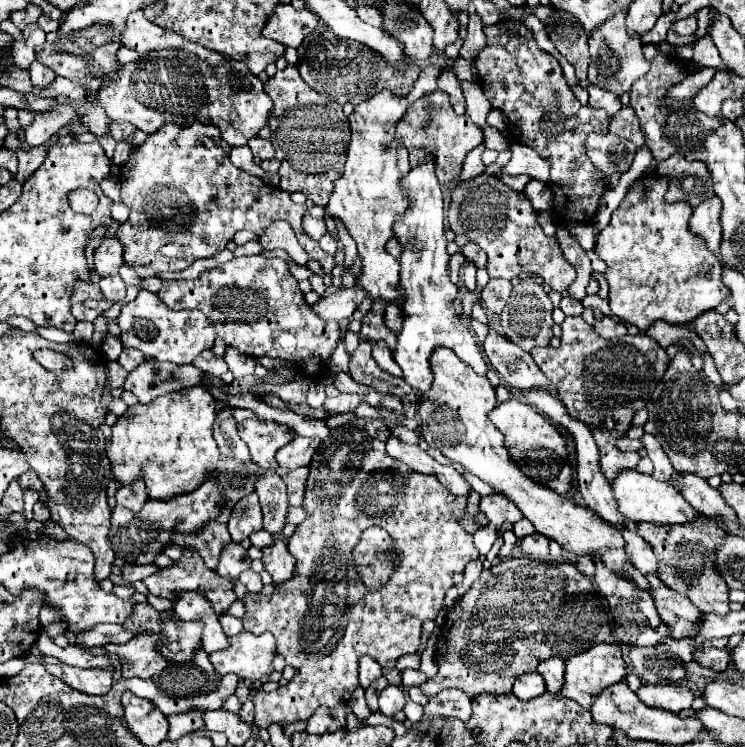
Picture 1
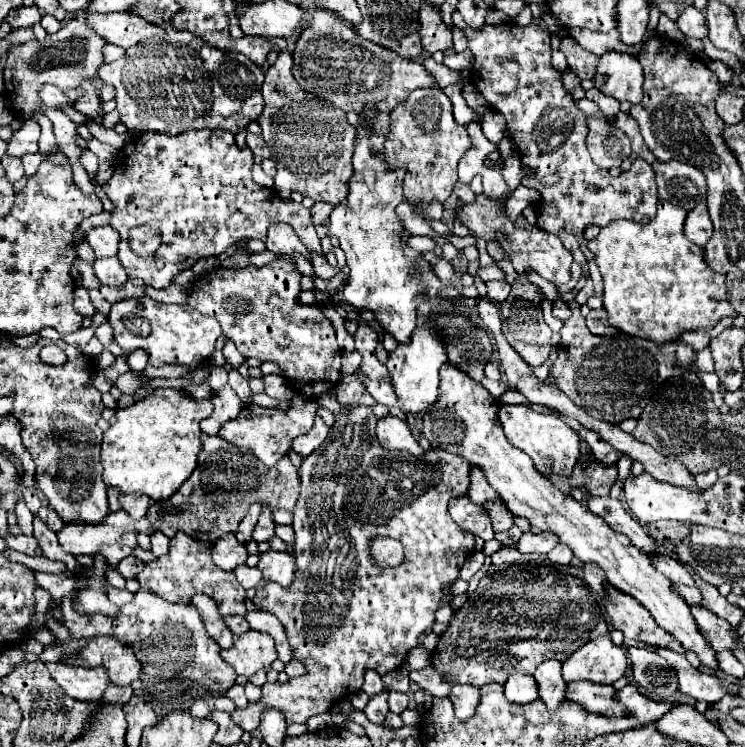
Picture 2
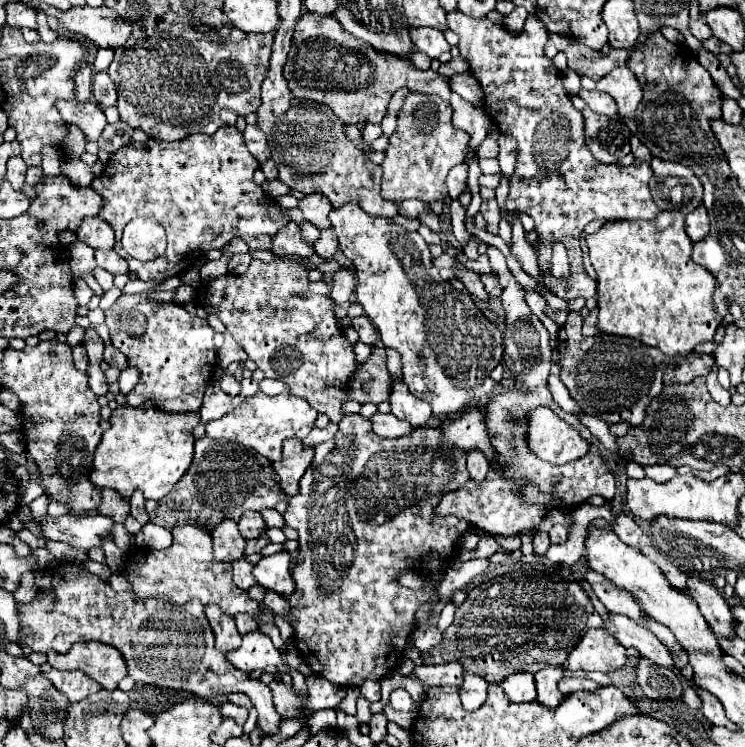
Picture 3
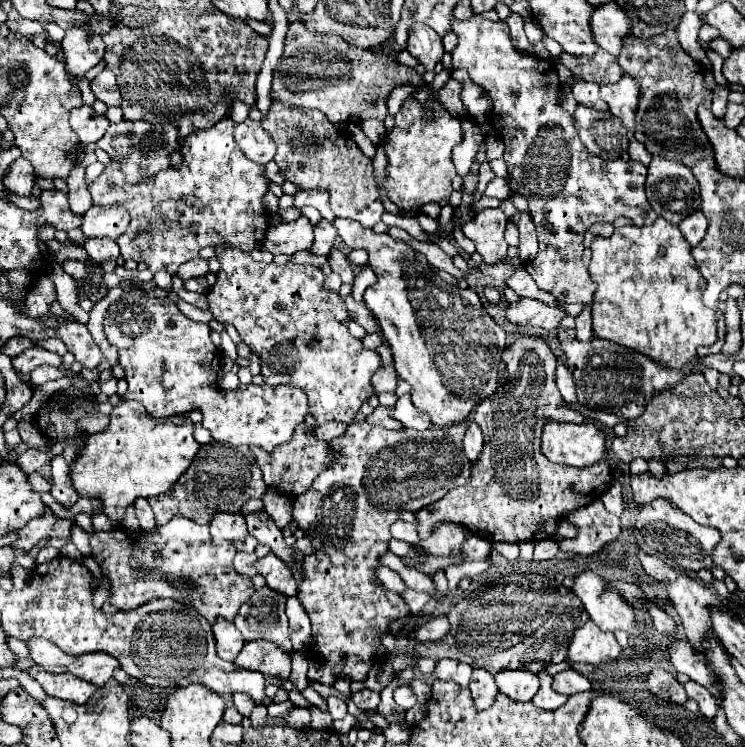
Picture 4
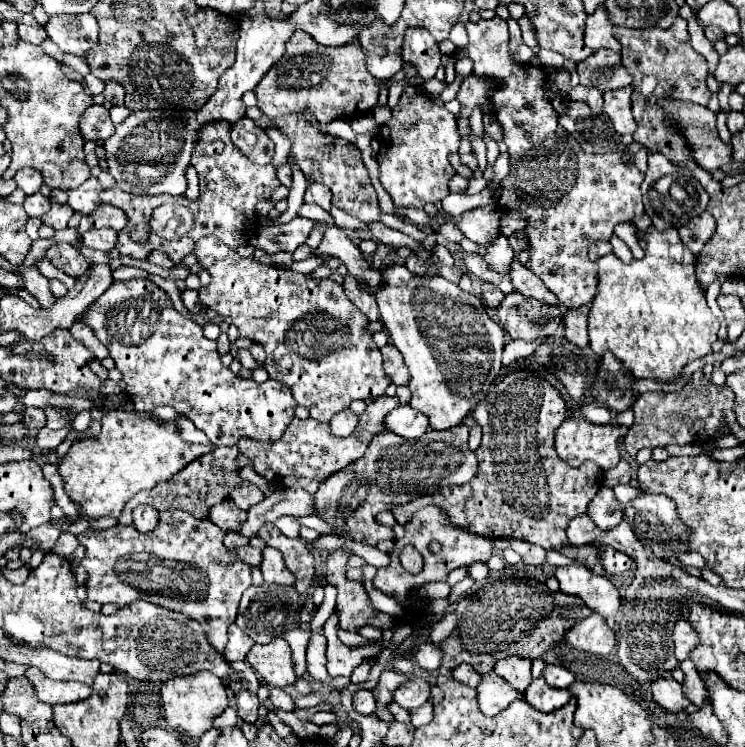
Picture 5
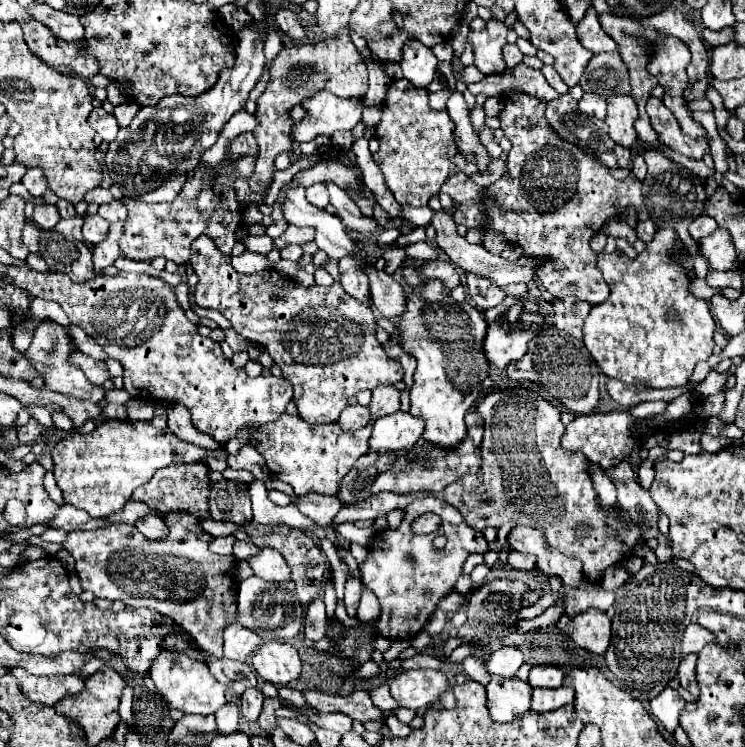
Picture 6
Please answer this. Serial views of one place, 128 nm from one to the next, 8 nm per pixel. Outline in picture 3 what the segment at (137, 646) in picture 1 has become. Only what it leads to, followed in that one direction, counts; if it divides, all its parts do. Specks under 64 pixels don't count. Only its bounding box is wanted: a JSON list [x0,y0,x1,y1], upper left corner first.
[48,642,128,690]

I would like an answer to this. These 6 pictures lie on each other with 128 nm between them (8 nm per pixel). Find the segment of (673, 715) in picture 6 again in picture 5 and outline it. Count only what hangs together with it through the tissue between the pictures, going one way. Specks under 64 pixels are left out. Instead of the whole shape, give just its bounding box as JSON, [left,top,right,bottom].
[652,676,690,714]

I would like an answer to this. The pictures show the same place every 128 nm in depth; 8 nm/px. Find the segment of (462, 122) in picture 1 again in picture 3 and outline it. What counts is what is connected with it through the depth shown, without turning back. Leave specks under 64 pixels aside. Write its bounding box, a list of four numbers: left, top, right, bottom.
[382,92,468,202]

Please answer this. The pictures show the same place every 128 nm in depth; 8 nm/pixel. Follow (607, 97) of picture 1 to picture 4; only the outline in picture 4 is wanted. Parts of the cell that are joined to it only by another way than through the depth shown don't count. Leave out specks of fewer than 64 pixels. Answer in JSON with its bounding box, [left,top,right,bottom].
[572,80,602,108]

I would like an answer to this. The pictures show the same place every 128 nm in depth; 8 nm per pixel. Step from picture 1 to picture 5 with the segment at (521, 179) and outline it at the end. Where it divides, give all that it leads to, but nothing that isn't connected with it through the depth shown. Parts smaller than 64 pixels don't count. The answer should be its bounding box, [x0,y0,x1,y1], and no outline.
[388,204,602,568]

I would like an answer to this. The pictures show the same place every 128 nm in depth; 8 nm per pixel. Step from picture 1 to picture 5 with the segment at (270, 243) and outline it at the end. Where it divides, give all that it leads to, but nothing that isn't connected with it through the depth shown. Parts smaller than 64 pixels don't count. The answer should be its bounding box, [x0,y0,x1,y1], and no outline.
[250,218,312,254]

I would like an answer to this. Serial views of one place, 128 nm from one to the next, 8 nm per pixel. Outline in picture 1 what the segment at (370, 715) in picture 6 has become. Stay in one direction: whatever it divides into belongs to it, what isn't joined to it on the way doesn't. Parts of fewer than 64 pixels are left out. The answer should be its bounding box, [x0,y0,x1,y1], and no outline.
[360,656,382,690]

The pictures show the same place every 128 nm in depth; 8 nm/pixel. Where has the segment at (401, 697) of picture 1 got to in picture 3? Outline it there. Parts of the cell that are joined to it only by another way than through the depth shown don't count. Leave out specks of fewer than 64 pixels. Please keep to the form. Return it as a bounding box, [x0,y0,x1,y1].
[390,690,412,710]

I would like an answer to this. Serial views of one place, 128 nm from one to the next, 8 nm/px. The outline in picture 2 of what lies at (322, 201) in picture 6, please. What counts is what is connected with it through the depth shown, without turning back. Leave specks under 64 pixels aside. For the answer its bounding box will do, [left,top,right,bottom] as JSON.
[310,202,332,238]

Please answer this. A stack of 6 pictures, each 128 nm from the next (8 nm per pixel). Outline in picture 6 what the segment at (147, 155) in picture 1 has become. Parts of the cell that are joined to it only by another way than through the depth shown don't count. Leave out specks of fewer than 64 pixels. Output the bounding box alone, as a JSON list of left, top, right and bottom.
[120,156,256,264]

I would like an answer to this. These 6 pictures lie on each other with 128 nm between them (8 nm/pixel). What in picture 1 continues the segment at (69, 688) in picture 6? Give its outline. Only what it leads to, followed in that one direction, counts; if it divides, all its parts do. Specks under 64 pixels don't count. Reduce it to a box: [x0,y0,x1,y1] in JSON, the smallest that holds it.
[46,664,112,696]

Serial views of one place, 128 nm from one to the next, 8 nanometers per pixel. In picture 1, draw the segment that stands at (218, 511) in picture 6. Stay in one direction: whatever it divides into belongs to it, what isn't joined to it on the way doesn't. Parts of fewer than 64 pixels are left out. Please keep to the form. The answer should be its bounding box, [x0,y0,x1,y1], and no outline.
[216,542,250,578]

